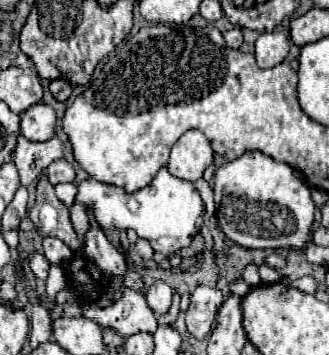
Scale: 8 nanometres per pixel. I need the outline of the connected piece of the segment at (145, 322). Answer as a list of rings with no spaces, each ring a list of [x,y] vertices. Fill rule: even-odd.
[[[123,289],[123,297],[111,307],[99,309],[89,305],[83,309],[83,313],[87,319],[97,321],[103,329],[113,329],[121,337],[129,337],[141,331],[157,331],[157,319],[145,301],[145,295],[131,289]]]

